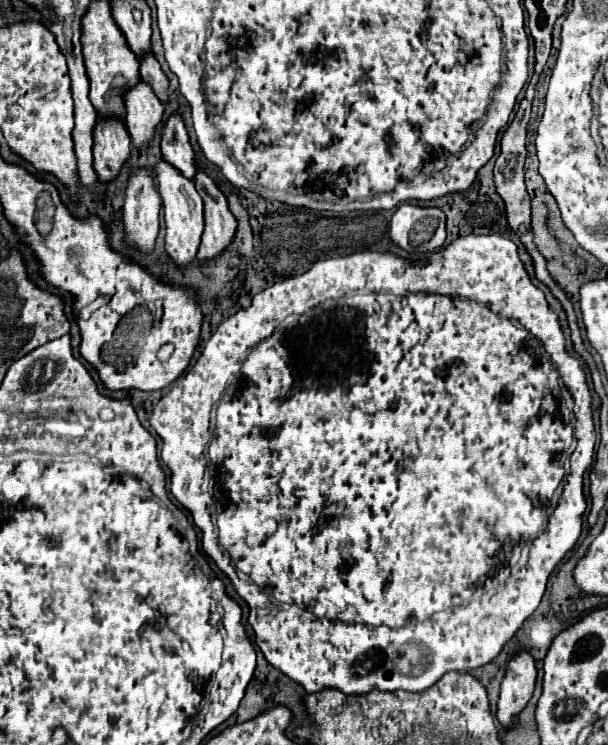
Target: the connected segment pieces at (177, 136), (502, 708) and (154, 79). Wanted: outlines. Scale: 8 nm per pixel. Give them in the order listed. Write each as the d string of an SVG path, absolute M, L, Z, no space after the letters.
M174 113L164 121L162 127L162 141L160 141L162 157L172 163L176 169L182 171L188 179L196 175L196 163L194 163L194 151L188 141L188 131L184 127L184 119Z
M522 651L508 663L508 671L500 689L498 721L504 727L508 729L514 727L514 717L518 717L518 713L522 713L528 701L532 699L534 681L536 681L534 659L532 655Z
M148 51L148 55L144 55L144 59L140 61L140 77L152 85L154 93L158 99L166 101L168 99L168 79L160 69L160 63L156 61L156 57Z

